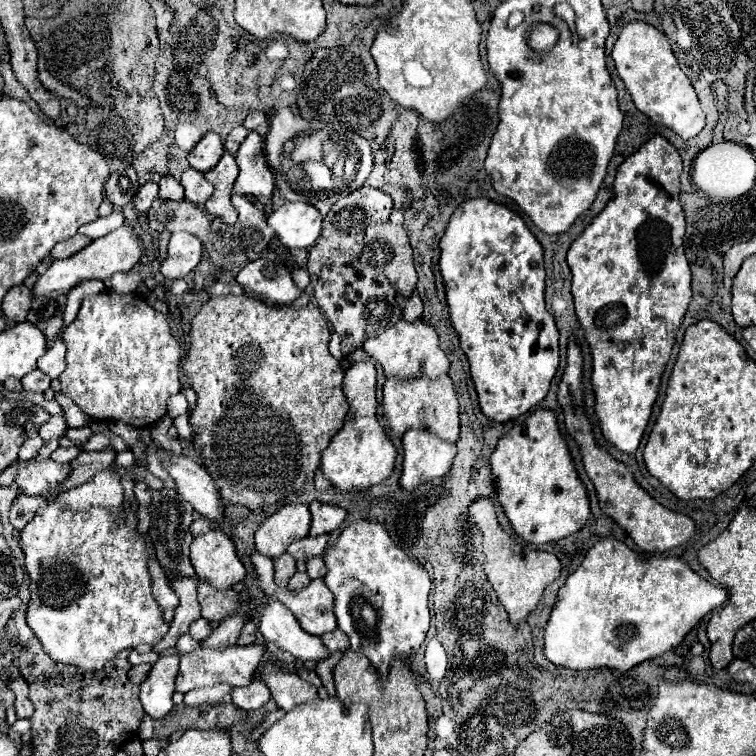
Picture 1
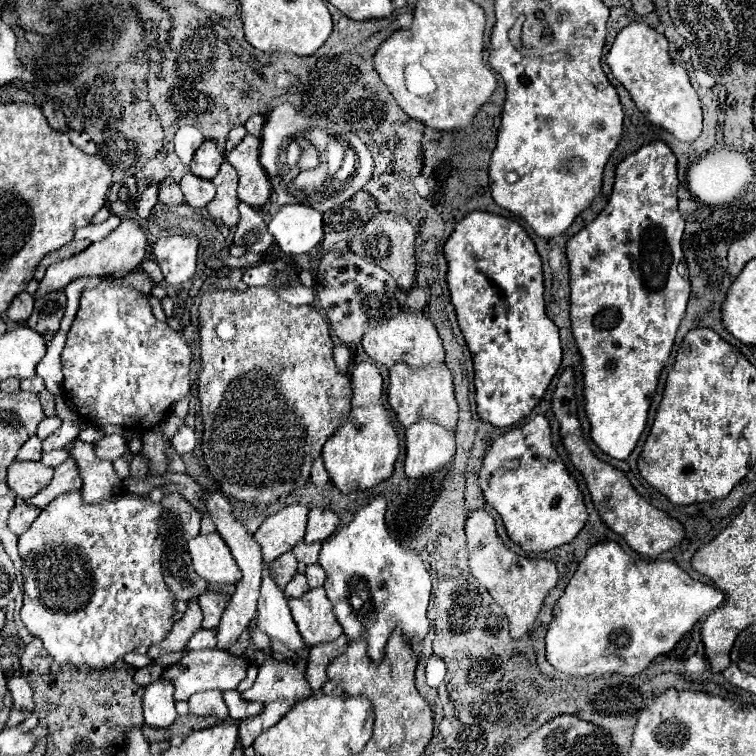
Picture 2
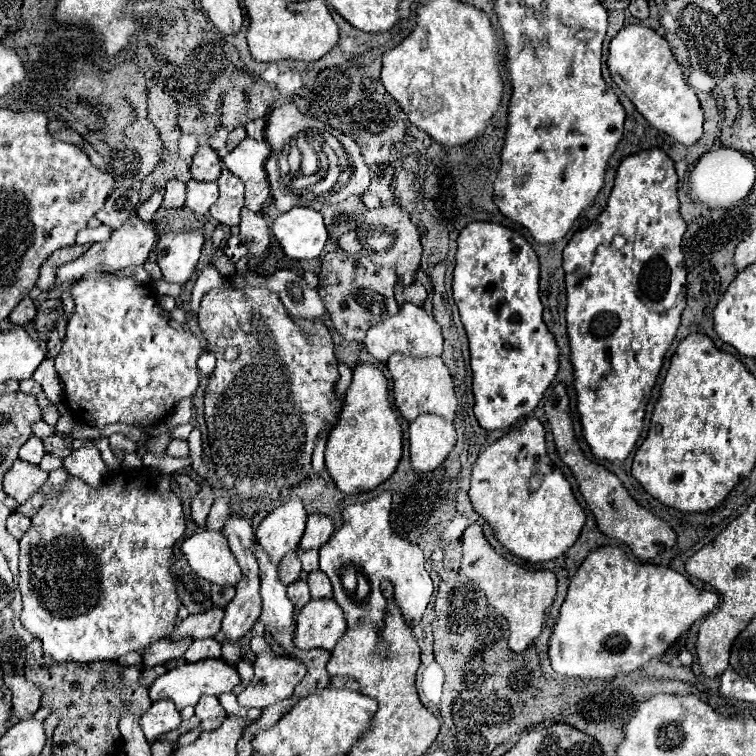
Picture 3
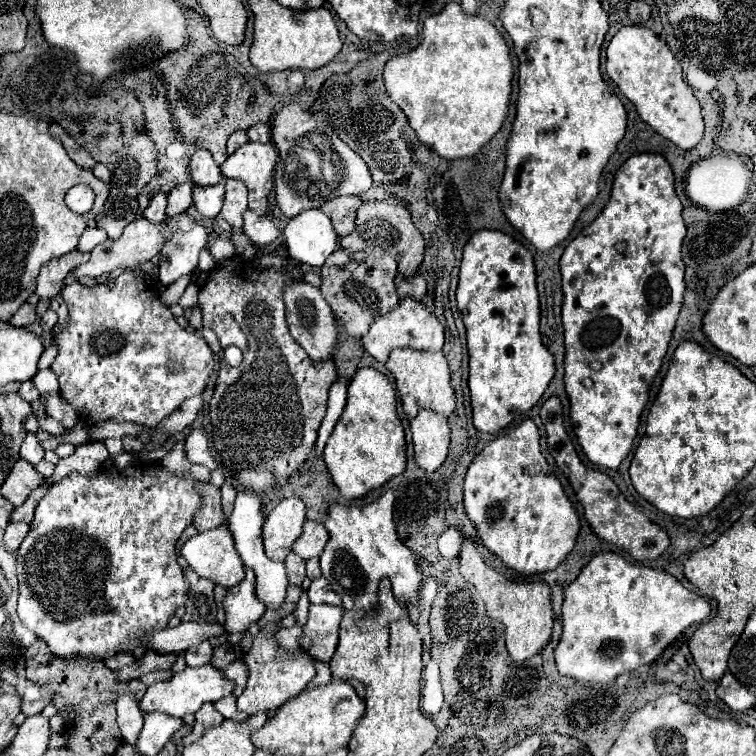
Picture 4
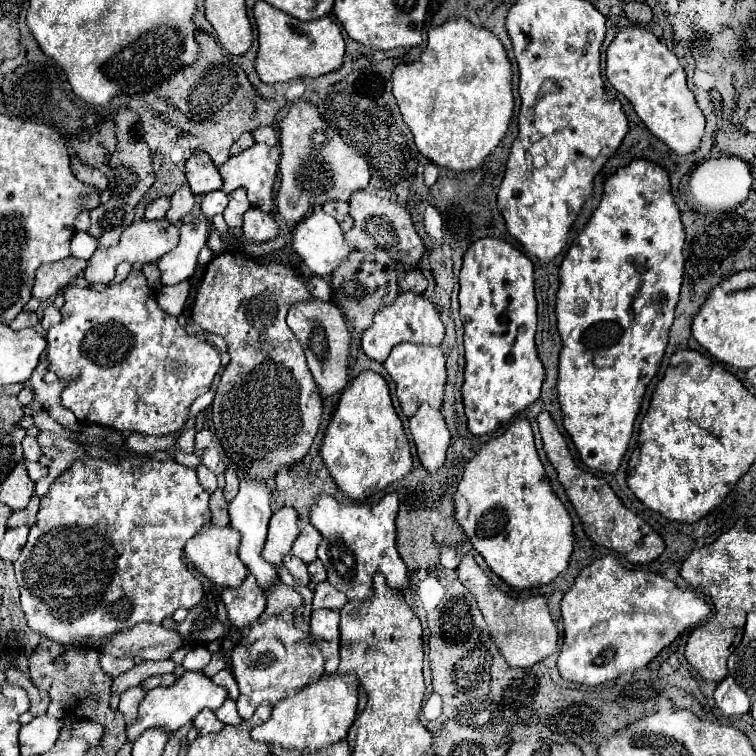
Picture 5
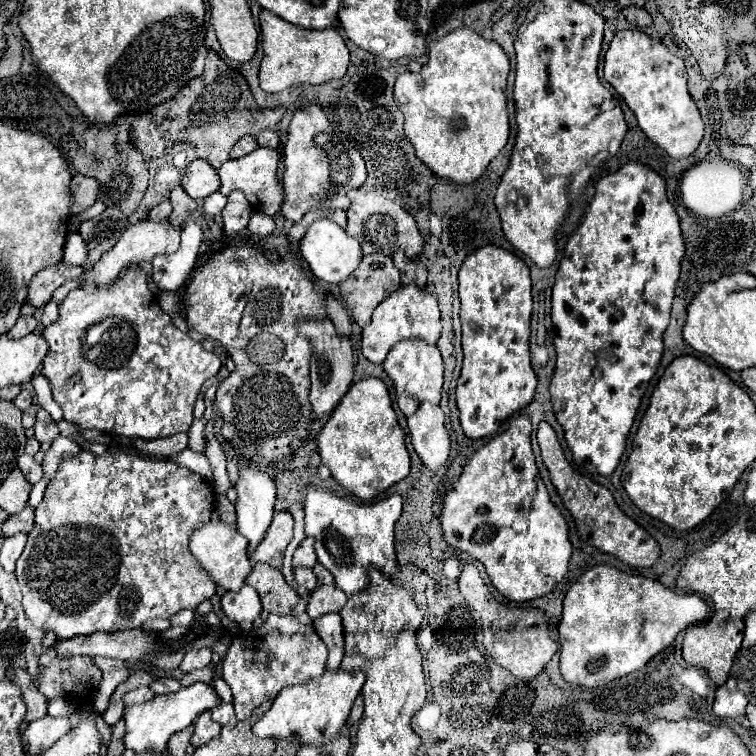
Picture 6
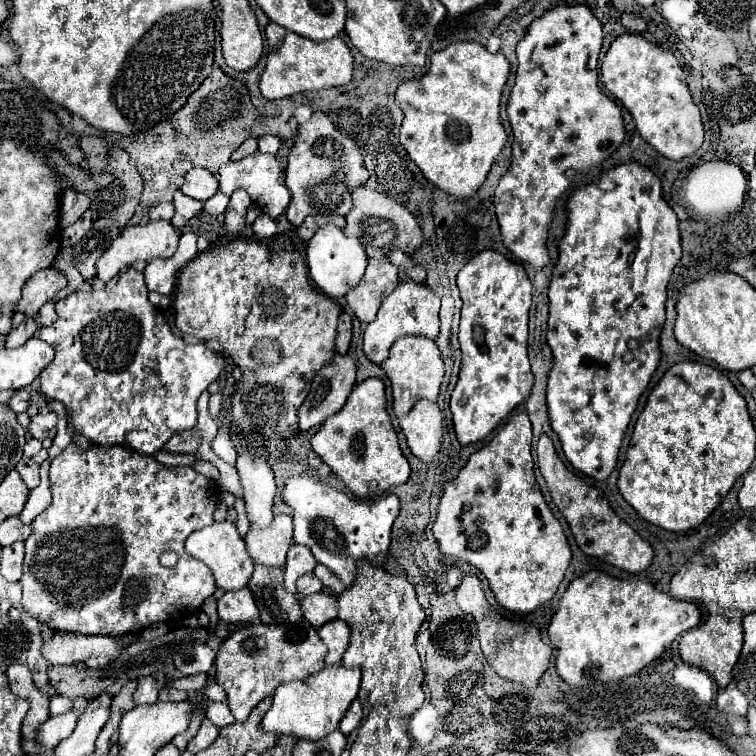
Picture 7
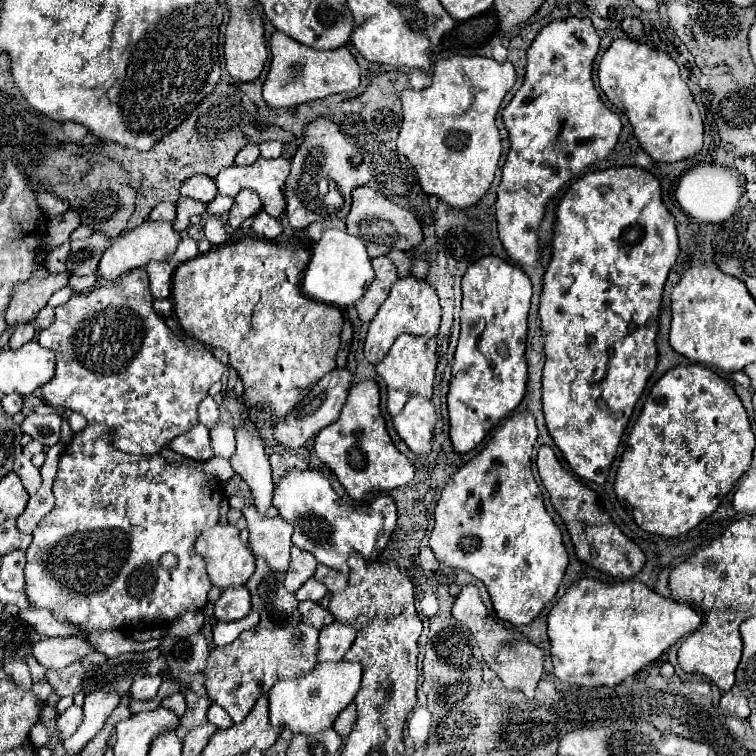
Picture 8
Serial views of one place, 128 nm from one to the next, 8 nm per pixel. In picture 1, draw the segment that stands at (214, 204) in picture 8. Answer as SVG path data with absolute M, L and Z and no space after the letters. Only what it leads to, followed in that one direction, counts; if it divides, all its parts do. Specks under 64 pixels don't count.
M188 168L182 174L182 186L186 190L186 200L194 202L196 206L204 206L204 202L212 196L214 186L204 178L202 172Z

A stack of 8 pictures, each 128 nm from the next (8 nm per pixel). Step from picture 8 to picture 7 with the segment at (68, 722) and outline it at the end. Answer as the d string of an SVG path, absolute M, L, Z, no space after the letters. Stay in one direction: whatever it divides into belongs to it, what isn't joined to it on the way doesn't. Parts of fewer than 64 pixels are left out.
M66 712L62 716L50 716L36 728L36 742L44 750L52 750L60 740L68 738L76 726L78 716L74 712Z

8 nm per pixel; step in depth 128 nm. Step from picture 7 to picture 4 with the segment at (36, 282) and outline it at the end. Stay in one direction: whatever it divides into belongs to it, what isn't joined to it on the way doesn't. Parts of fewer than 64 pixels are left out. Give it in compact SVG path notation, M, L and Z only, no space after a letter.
M72 250L60 258L54 258L50 260L48 264L42 266L40 274L38 274L38 288L36 288L36 294L40 298L54 298L56 294L60 294L62 290L62 282L64 278L68 276L68 272L72 272L72 268L88 262L88 252L78 252L78 250Z

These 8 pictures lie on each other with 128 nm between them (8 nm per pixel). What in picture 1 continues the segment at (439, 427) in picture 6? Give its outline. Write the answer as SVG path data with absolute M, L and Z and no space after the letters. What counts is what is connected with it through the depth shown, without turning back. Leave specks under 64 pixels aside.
M408 430L402 436L404 468L400 486L404 492L416 490L420 484L444 476L452 468L456 446L440 440L428 430Z

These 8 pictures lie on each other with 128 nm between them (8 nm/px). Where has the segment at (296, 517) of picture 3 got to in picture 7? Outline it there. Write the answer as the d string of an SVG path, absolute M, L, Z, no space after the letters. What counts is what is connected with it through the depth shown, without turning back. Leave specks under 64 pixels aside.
M276 514L274 522L264 530L250 530L246 534L246 548L254 564L284 568L286 552L292 544L292 516Z

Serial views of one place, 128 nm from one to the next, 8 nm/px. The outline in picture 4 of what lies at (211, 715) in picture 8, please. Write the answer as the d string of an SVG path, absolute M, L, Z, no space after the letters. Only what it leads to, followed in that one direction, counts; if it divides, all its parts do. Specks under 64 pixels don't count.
M224 696L224 700L216 700L216 710L224 716L224 718L230 718L230 720L236 720L236 722L244 722L250 718L250 714L246 712L240 712L236 708L236 696Z

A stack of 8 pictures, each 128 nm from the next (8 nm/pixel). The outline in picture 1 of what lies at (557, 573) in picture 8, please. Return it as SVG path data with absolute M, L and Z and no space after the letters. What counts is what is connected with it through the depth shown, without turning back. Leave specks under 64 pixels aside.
M536 410L526 422L508 430L490 456L498 500L514 532L532 544L544 544L578 532L588 516L590 502L582 480L576 474L568 444L558 430L552 410Z

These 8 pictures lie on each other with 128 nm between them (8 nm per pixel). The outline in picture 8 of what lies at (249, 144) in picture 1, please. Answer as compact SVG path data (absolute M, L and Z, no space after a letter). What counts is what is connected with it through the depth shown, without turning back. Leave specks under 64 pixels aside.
M258 158L252 166L228 166L222 168L216 176L218 194L232 196L247 188L254 190L260 196L262 210L268 212L272 218L278 218L284 212L286 198L284 198L284 184L290 174L290 162L284 158Z

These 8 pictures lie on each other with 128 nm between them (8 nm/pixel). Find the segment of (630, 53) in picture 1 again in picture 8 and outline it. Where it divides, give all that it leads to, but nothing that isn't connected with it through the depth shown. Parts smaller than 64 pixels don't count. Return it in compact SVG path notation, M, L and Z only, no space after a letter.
M618 38L604 52L604 56L598 64L598 80L600 80L600 88L604 90L608 100L628 116L630 124L634 126L634 136L640 140L642 148L654 160L658 160L658 162L680 162L680 160L690 158L690 156L700 152L702 140L704 140L704 136L702 136L704 124L700 118L700 110L698 110L690 90L688 90L688 84L680 78L678 64L670 56L658 54L656 50L652 50L646 44L640 44L636 40Z

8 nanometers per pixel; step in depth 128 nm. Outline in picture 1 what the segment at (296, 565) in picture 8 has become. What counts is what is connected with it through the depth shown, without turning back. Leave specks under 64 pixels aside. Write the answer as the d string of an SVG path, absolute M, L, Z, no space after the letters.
M310 502L308 504L310 514L312 514L312 526L310 526L310 536L320 536L336 530L344 518L346 510L332 506L332 504L322 504L322 502Z

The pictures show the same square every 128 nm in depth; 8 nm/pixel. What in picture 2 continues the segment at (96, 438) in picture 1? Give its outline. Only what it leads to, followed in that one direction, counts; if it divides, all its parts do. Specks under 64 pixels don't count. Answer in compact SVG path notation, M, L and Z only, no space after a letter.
M110 434L110 436L104 436L96 442L94 446L96 450L96 456L102 458L102 460L116 460L120 456L124 456L128 452L128 446L126 446L126 440L122 436L116 436L116 434Z

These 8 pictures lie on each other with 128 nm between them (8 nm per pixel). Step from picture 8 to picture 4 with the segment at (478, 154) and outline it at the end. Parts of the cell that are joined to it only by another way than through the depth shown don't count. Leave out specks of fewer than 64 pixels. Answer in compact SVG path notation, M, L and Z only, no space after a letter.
M448 2L438 14L432 14L424 20L424 30L422 30L422 40L420 44L406 52L406 54L400 54L400 56L394 56L386 62L386 68L384 68L384 84L386 84L386 90L390 94L390 98L404 110L404 114L408 116L408 122L410 126L416 130L416 136L420 142L424 142L428 148L436 150L442 158L448 158L448 160L456 160L456 158L466 158L466 156L474 156L500 128L502 128L502 122L506 118L506 112L508 112L508 102L510 102L510 92L512 92L512 62L510 62L510 54L508 54L508 46L502 38L502 34L482 16L468 16L458 2Z

